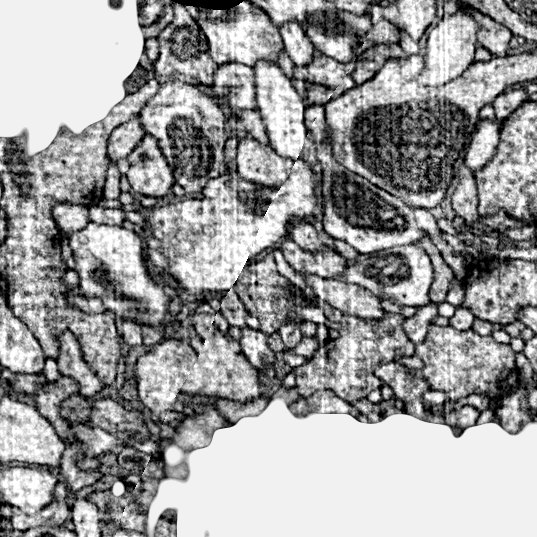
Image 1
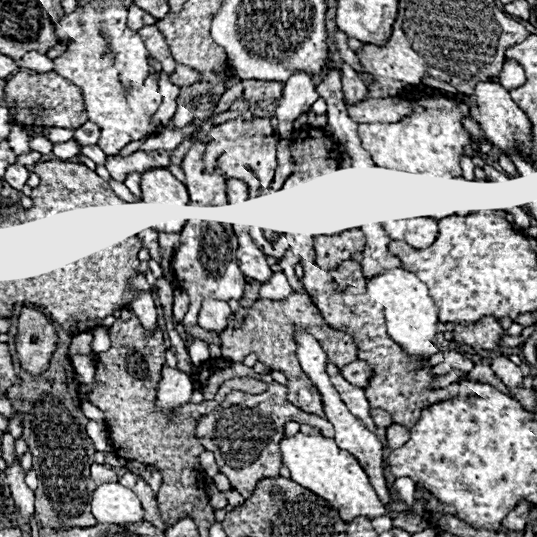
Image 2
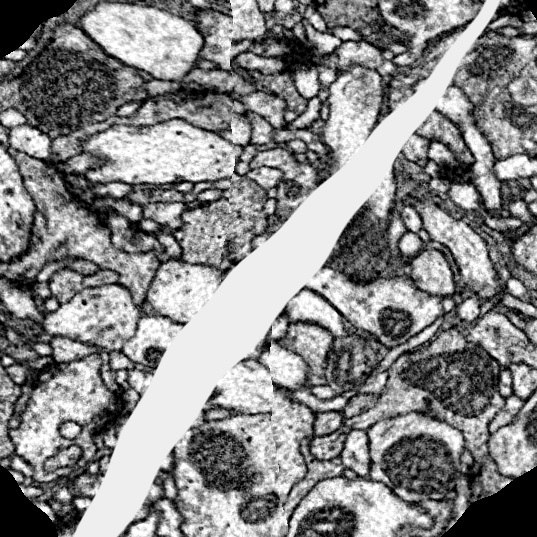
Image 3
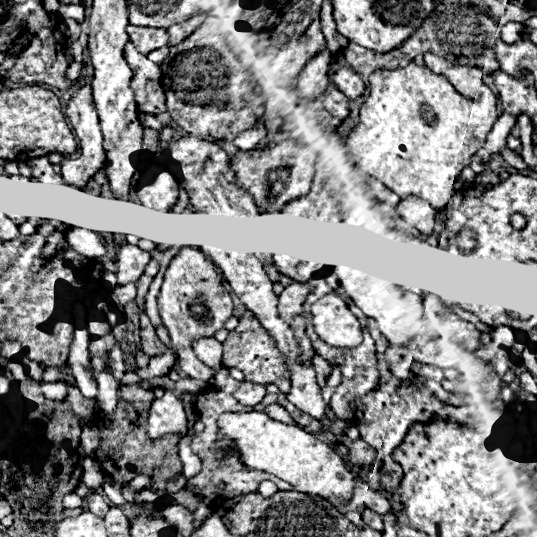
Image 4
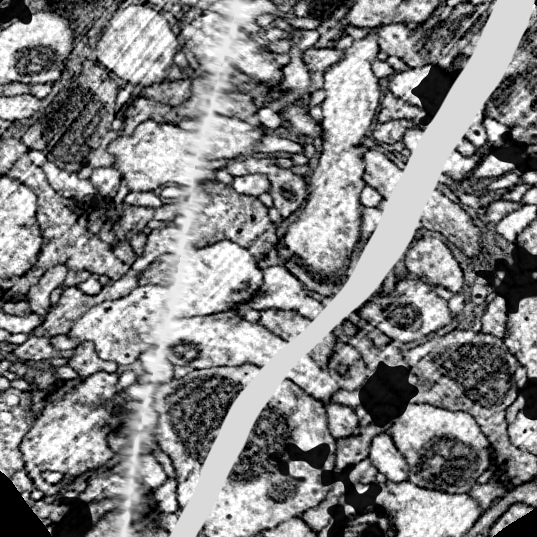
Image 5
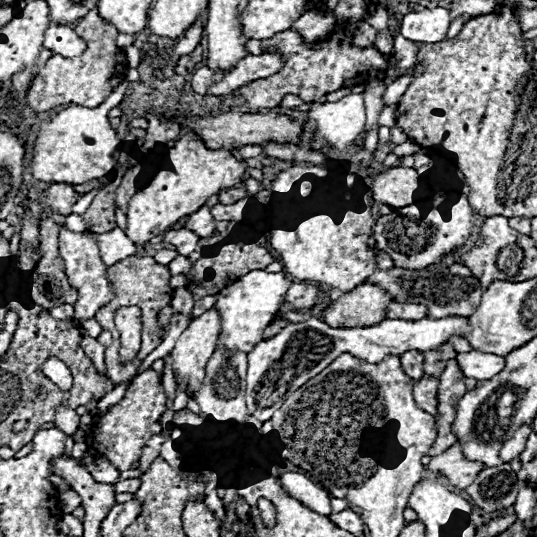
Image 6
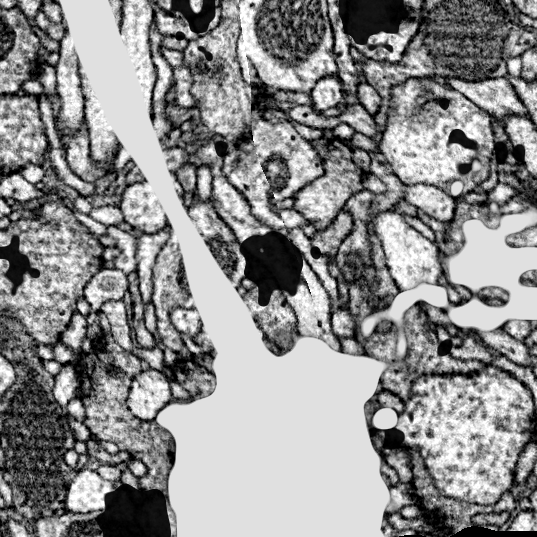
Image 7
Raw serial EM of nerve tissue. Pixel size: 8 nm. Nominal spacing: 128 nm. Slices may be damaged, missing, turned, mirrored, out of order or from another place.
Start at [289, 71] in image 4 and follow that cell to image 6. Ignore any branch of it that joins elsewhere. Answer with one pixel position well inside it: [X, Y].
[507, 314]

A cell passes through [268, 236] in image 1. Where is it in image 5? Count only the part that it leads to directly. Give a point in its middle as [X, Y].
[320, 238]

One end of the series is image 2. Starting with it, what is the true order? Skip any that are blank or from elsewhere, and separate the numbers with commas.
2, 7, 4, 3, 5, 6, 1

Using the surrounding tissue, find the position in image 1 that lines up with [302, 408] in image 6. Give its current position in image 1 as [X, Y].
[404, 187]

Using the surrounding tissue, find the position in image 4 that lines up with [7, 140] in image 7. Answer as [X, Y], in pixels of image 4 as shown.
[28, 125]

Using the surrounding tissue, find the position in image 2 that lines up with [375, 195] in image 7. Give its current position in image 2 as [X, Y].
[351, 239]

